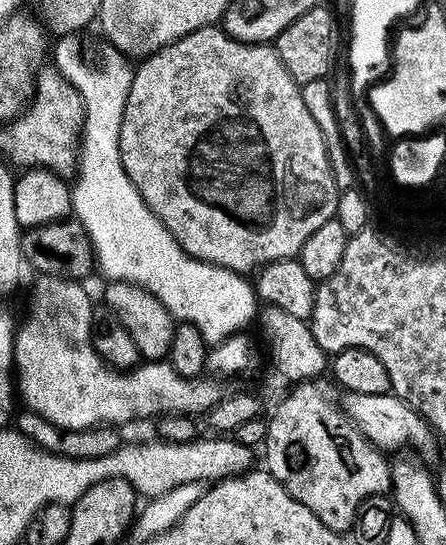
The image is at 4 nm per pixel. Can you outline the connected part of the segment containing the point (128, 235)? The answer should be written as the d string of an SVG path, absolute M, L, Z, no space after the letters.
M66 42L57 43L59 44L56 47L54 44L53 47L54 66L63 74L63 78L77 88L83 99L83 130L77 144L77 170L70 184L71 209L74 218L84 226L91 239L98 270L103 270L108 275L108 280L135 283L153 293L153 297L157 297L157 301L161 301L161 305L169 309L176 321L193 324L208 345L220 343L223 339L242 332L249 328L247 326L250 323L252 326L257 315L257 296L252 280L246 274L194 259L192 255L185 253L181 245L177 245L169 229L165 229L163 222L145 205L141 193L133 185L133 181L129 181L121 165L119 134L125 113L125 101L133 85L135 67L127 64L126 57L122 55L124 52L118 47L104 46L104 51L99 55L99 63L89 63L85 59L79 59L73 48L63 44Z

